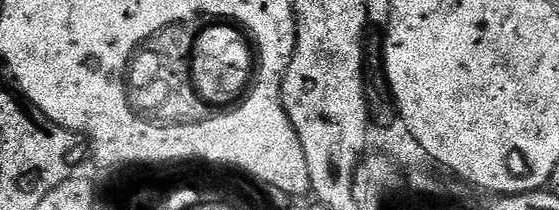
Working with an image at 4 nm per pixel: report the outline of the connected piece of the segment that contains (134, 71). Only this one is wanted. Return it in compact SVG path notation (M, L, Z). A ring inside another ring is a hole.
M161 25L130 47L124 69L119 71L119 86L134 119L154 127L154 131L182 131L182 127L197 126L207 119L210 102L200 90L200 79L194 76L194 63L190 60L199 39L192 27L176 31L170 25Z

